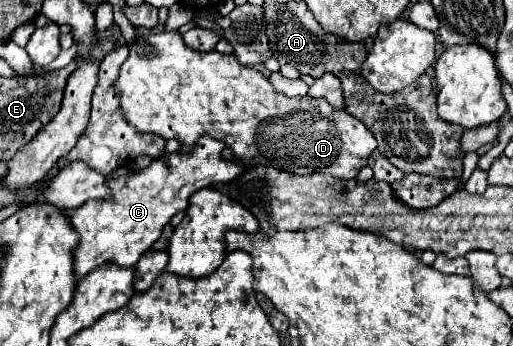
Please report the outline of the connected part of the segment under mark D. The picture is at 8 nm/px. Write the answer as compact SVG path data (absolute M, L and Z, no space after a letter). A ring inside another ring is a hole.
M179 31L139 35L127 49L129 57L121 65L119 79L115 81L123 117L141 133L179 139L183 143L181 151L187 151L201 135L209 135L223 141L227 147L235 147L235 157L243 159L245 167L261 163L295 175L329 173L335 179L355 179L359 169L367 165L369 155L377 149L371 131L345 109L333 109L327 101L309 95L287 97L275 93L273 85L257 69L241 65L233 55L221 55L217 51L199 53L185 45Z

